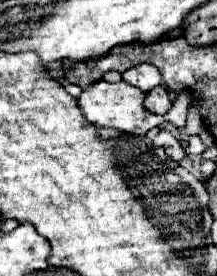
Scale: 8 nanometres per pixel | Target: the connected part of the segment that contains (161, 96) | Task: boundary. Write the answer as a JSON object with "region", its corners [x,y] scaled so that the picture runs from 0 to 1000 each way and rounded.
{"region":[[[714,312],[705,326],[677,333],[659,384],[668,384],[687,406],[714,406],[714,413],[770,413],[779,391],[788,391],[779,333],[770,333],[751,312]]]}

